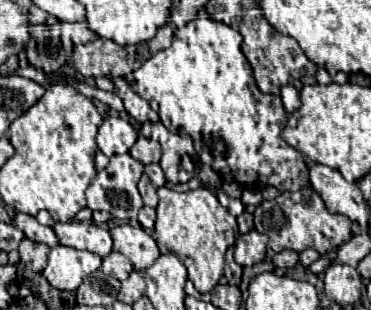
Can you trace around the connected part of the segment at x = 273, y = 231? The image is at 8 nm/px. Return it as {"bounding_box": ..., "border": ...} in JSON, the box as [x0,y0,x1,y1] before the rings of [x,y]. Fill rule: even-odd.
{"bounding_box":[255,188,351,254],"border":[[[313,188],[285,192],[275,200],[261,202],[255,210],[255,228],[269,236],[269,246],[273,252],[287,248],[303,252],[305,248],[315,248],[319,254],[329,254],[335,252],[343,242],[351,240],[351,220],[343,214],[331,214]]]}

